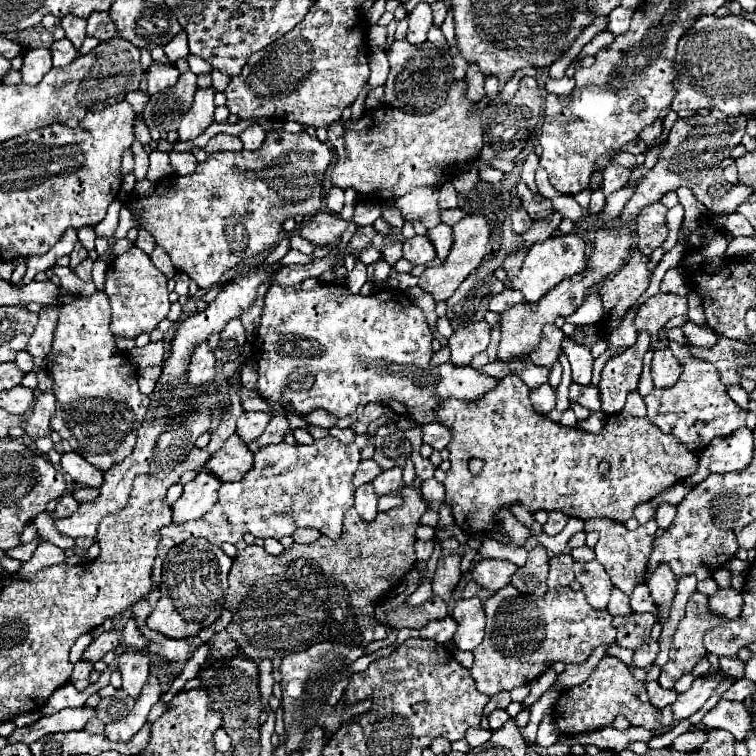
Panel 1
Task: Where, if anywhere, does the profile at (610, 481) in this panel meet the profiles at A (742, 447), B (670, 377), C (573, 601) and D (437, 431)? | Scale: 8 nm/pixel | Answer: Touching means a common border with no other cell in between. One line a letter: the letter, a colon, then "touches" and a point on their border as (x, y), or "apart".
A: touches (694, 470)
B: apart
C: apart
D: touches (450, 427)

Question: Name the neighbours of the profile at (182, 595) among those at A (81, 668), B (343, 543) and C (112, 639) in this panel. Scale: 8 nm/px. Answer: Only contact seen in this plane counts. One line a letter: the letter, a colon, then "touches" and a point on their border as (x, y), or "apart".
A: apart
B: touches (224, 600)
C: apart

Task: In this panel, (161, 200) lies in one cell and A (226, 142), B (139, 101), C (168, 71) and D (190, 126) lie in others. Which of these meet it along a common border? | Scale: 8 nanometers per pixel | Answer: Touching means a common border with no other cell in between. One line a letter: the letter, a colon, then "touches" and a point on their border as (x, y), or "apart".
A: touches (226, 150)
B: apart
C: apart
D: apart

